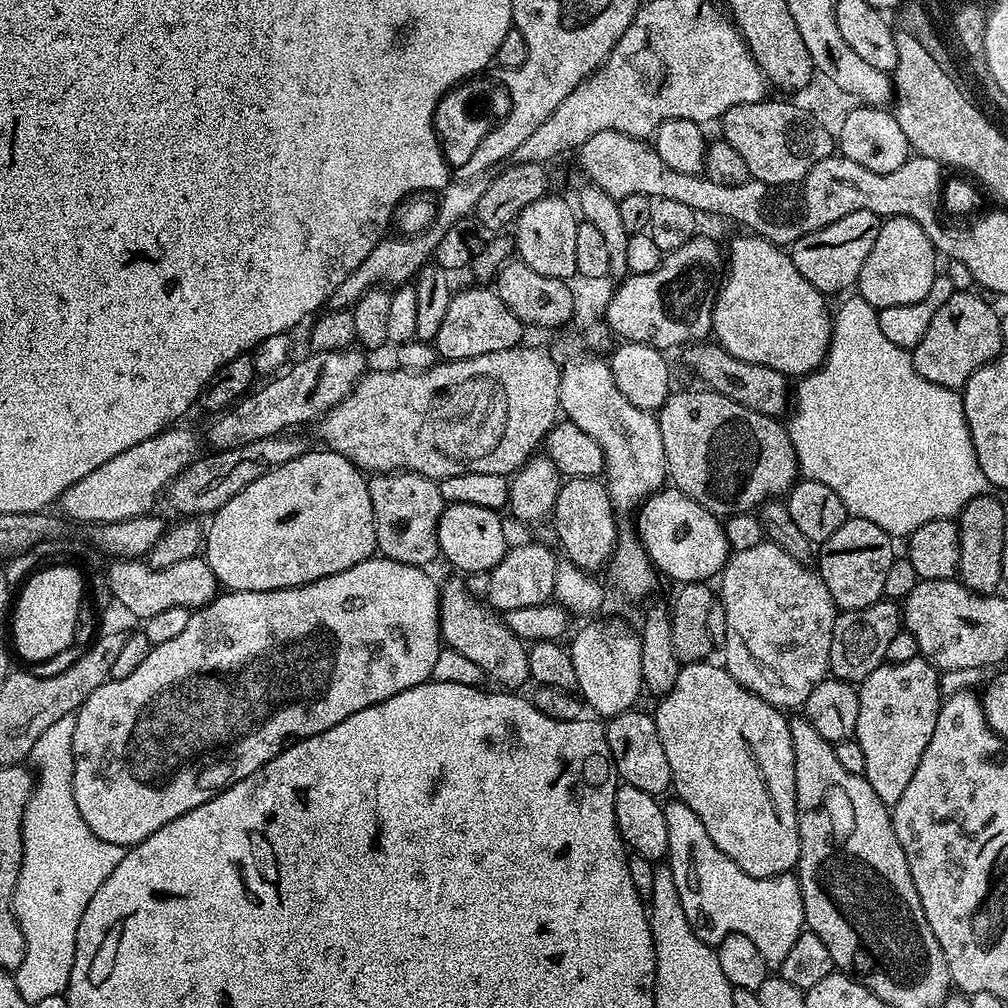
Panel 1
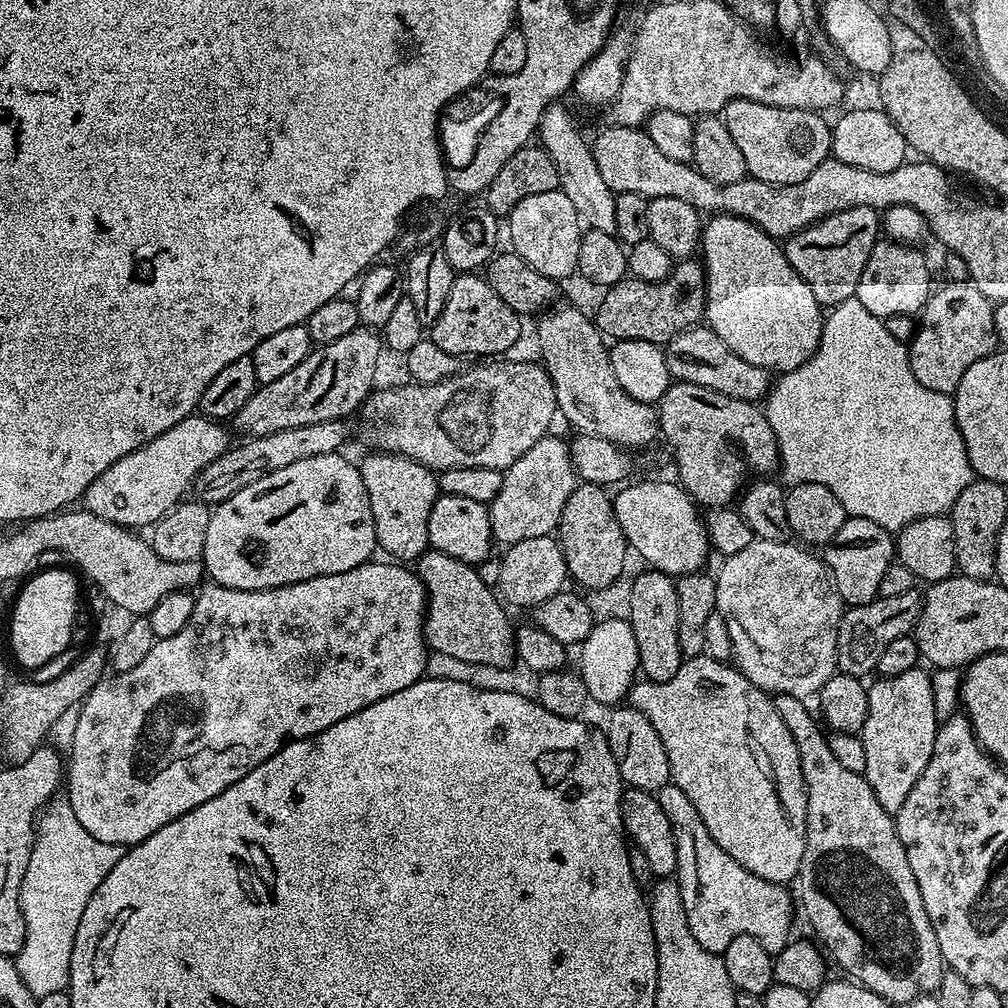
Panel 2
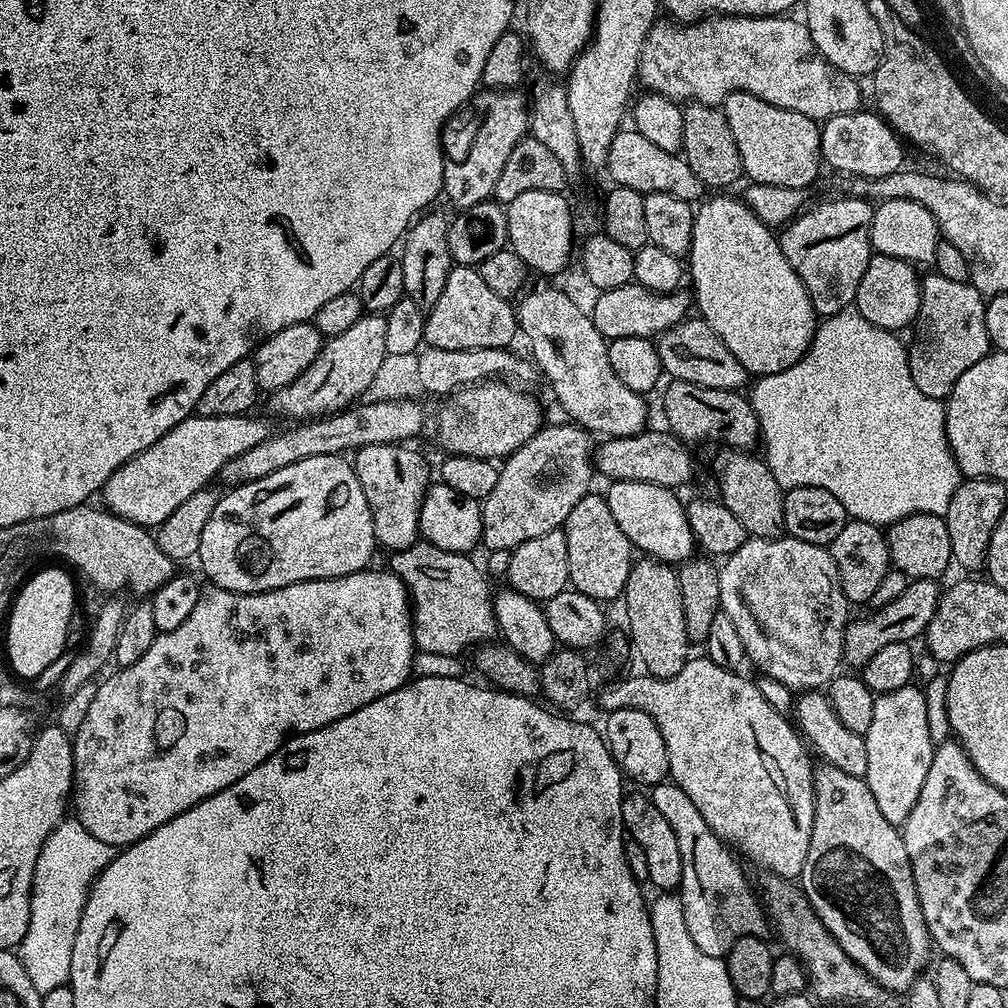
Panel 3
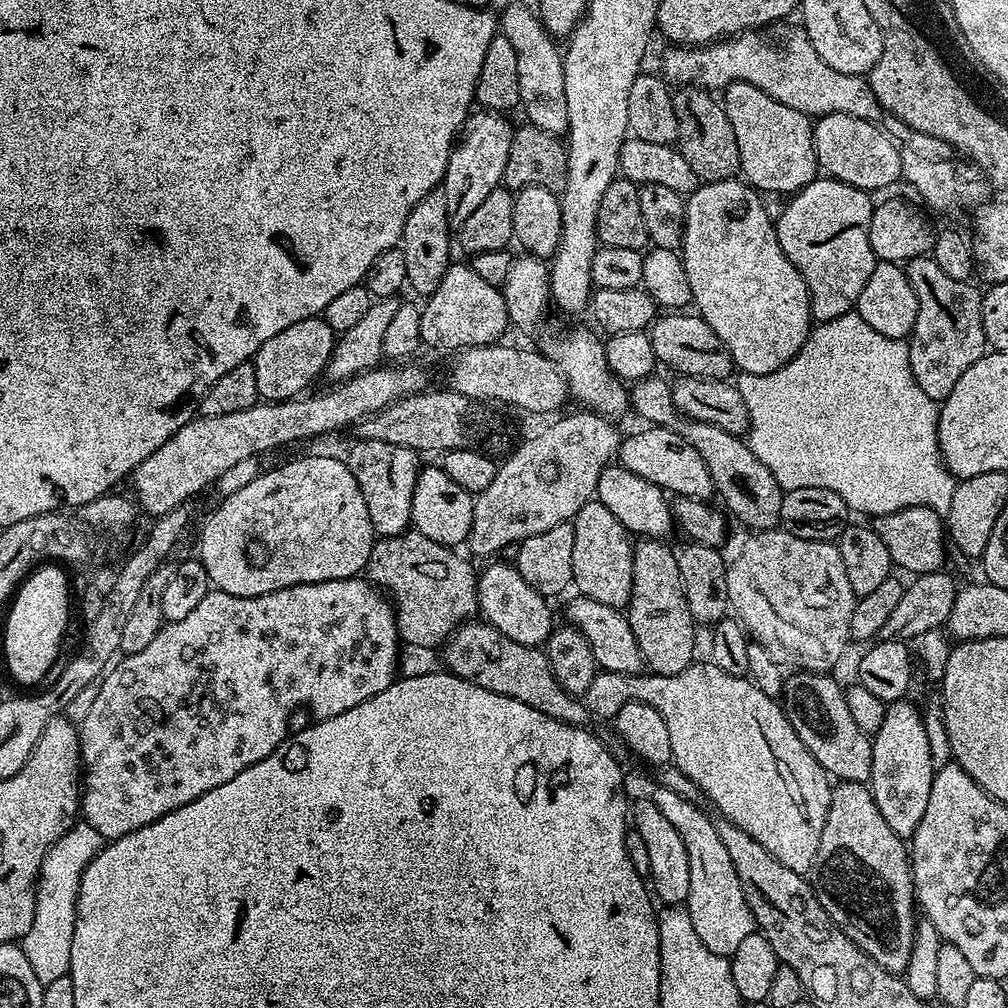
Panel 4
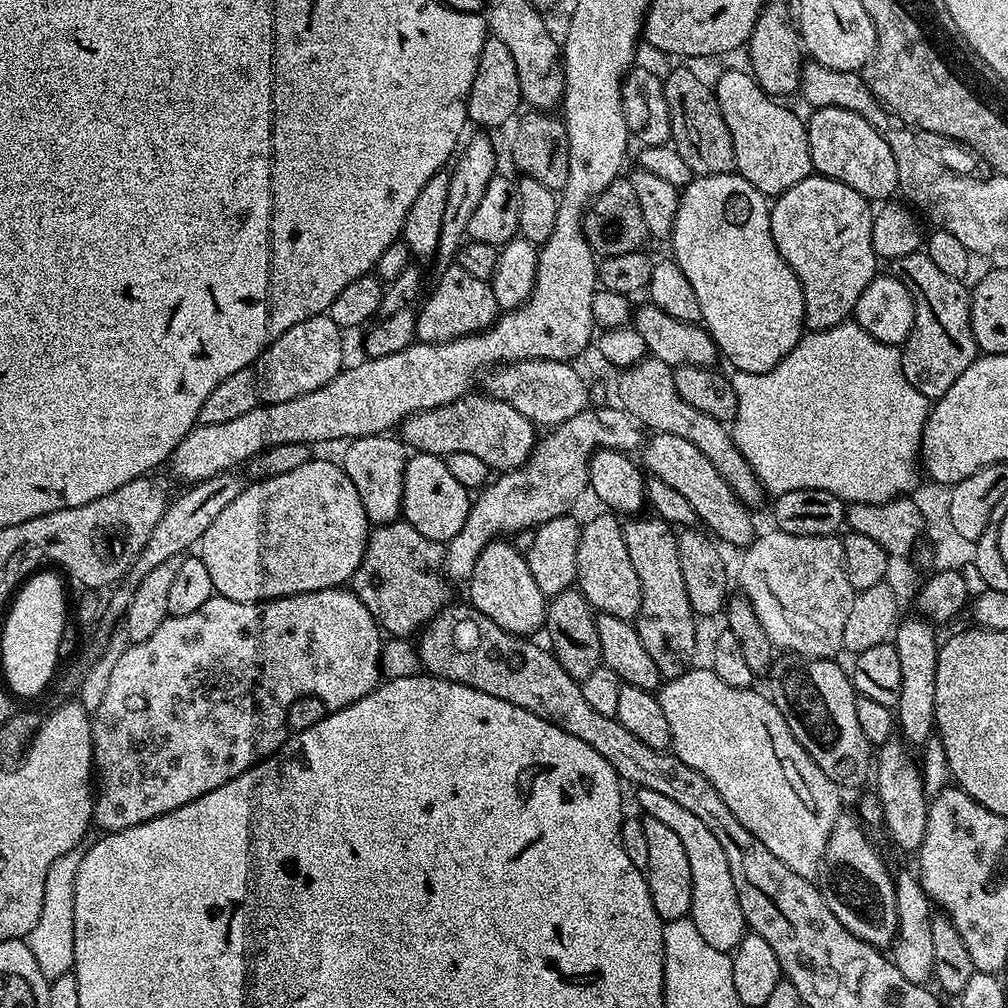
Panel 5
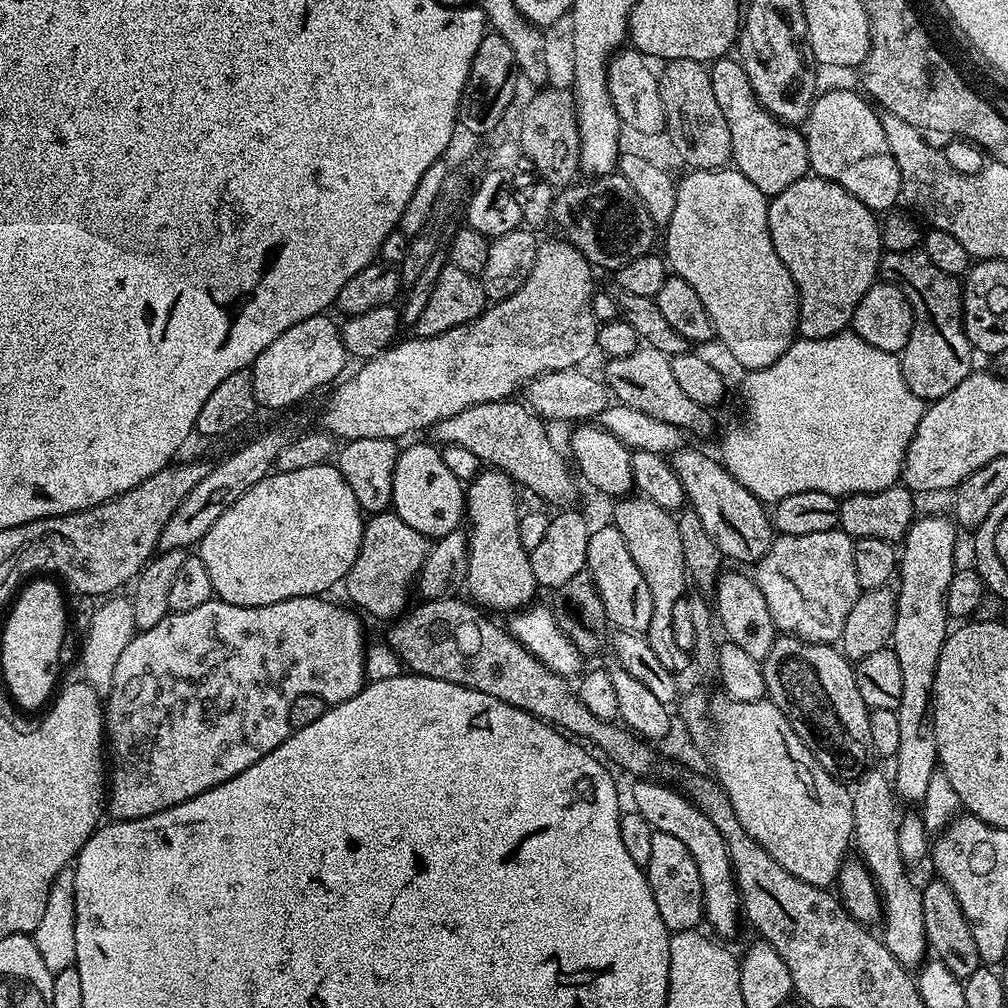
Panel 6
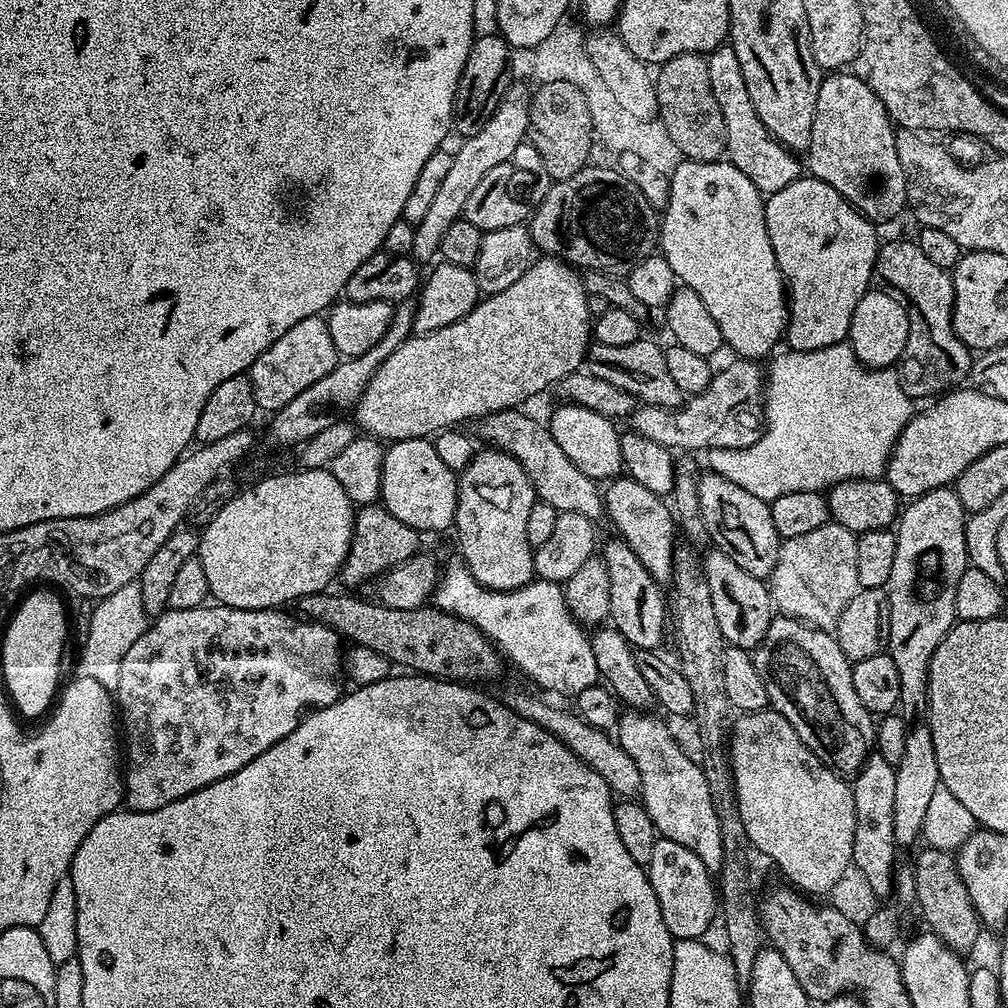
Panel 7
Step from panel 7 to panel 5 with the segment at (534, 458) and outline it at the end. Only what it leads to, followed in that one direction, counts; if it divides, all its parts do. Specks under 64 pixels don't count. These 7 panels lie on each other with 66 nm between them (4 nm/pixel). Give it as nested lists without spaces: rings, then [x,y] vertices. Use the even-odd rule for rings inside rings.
[[[487,394],[476,395],[460,396],[446,406],[422,410],[407,416],[398,428],[403,443],[409,449],[431,456],[474,454],[482,458],[482,462],[486,462],[490,470],[500,474],[513,472],[515,468],[522,467],[536,446],[537,425],[518,414],[518,410],[514,410],[514,406],[506,402],[495,400]]]

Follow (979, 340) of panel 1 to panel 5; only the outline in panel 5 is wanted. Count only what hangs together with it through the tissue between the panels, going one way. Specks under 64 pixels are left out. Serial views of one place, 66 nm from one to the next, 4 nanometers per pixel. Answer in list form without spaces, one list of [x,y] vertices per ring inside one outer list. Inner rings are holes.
[[[924,250],[891,261],[890,272],[898,278],[898,282],[902,282],[902,286],[906,286],[906,290],[910,290],[916,303],[914,326],[900,354],[906,382],[910,382],[910,386],[914,386],[914,390],[930,402],[938,401],[946,390],[950,390],[950,386],[954,386],[954,382],[958,382],[958,378],[962,378],[962,370],[974,363],[978,355],[970,322],[972,297],[969,285],[950,278],[950,274],[942,274]]]

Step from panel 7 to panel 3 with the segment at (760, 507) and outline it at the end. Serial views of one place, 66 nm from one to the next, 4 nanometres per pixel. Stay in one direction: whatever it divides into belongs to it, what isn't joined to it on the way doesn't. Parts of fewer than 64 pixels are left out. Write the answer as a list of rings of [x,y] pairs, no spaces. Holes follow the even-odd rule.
[[[645,430],[633,436],[604,438],[594,448],[594,468],[597,473],[608,476],[609,481],[629,480],[650,482],[663,488],[680,490],[692,476],[692,456],[689,445],[671,431],[652,432]],[[601,443],[601,444],[600,444]]]

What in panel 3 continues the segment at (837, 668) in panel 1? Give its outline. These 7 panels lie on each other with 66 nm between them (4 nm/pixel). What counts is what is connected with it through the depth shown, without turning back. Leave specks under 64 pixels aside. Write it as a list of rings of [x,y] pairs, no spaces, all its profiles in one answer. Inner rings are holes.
[[[909,579],[906,590],[902,590],[894,602],[869,611],[869,616],[864,616],[861,620],[853,619],[844,632],[843,663],[853,664],[856,667],[853,669],[860,670],[866,662],[870,662],[870,658],[874,658],[874,654],[878,654],[878,650],[890,646],[890,642],[897,640],[906,644],[915,641],[915,636],[923,637],[940,605],[940,586],[935,580]]]

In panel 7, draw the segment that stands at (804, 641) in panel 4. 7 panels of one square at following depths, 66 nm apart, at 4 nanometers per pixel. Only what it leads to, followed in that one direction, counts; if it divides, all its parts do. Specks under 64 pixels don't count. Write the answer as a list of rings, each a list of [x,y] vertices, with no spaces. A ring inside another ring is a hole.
[[[829,522],[818,526],[818,530],[810,530],[810,534],[783,541],[770,577],[773,605],[783,615],[803,620],[813,628],[835,629],[842,610],[861,589],[856,537],[857,533]]]

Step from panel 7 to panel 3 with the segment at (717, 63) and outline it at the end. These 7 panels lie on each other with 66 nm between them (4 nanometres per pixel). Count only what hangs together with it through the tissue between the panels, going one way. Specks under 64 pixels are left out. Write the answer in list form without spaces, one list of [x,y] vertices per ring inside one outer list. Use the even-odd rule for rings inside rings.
[[[732,92],[724,99],[722,111],[738,142],[744,176],[751,183],[807,189],[822,169],[820,129],[817,121],[794,110],[782,110],[749,92]]]

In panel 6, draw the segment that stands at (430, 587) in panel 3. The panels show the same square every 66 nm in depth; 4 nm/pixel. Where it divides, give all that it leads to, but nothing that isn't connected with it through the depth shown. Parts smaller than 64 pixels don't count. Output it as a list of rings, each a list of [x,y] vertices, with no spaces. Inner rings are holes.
[[[373,512],[364,521],[362,546],[358,550],[358,558],[354,558],[354,566],[350,566],[344,575],[342,588],[348,591],[349,598],[353,600],[351,603],[357,609],[365,608],[370,615],[383,622],[391,622],[409,607],[408,591],[411,588],[413,591],[414,581],[429,551],[429,537],[406,526],[395,512]]]

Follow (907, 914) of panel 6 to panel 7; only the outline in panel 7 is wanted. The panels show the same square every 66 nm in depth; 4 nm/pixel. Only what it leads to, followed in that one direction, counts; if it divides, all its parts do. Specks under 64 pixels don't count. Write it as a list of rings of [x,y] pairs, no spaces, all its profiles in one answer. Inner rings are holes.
[[[878,754],[869,755],[851,781],[854,794],[854,850],[852,863],[870,884],[876,897],[885,898],[894,892],[894,877],[898,863],[898,845],[894,838],[894,778],[896,769]]]

